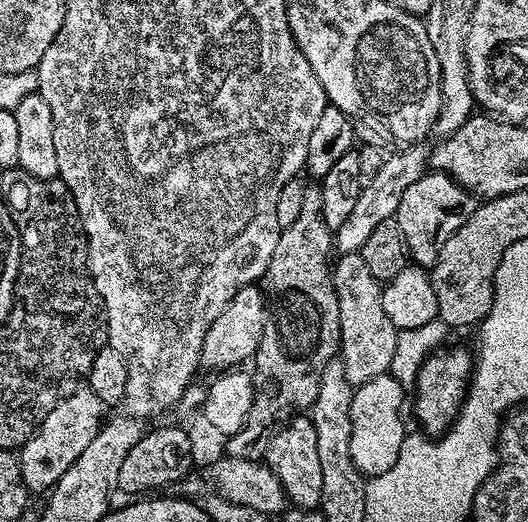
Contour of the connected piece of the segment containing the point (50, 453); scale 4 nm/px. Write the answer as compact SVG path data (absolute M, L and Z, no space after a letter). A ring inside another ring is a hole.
M87 385L79 386L72 395L65 397L45 421L36 429L31 440L18 448L17 454L21 465L21 477L28 492L43 491L50 492L51 488L61 481L65 469L81 457L81 452L97 437L97 433L103 428L105 422L105 406L97 394L93 393Z

